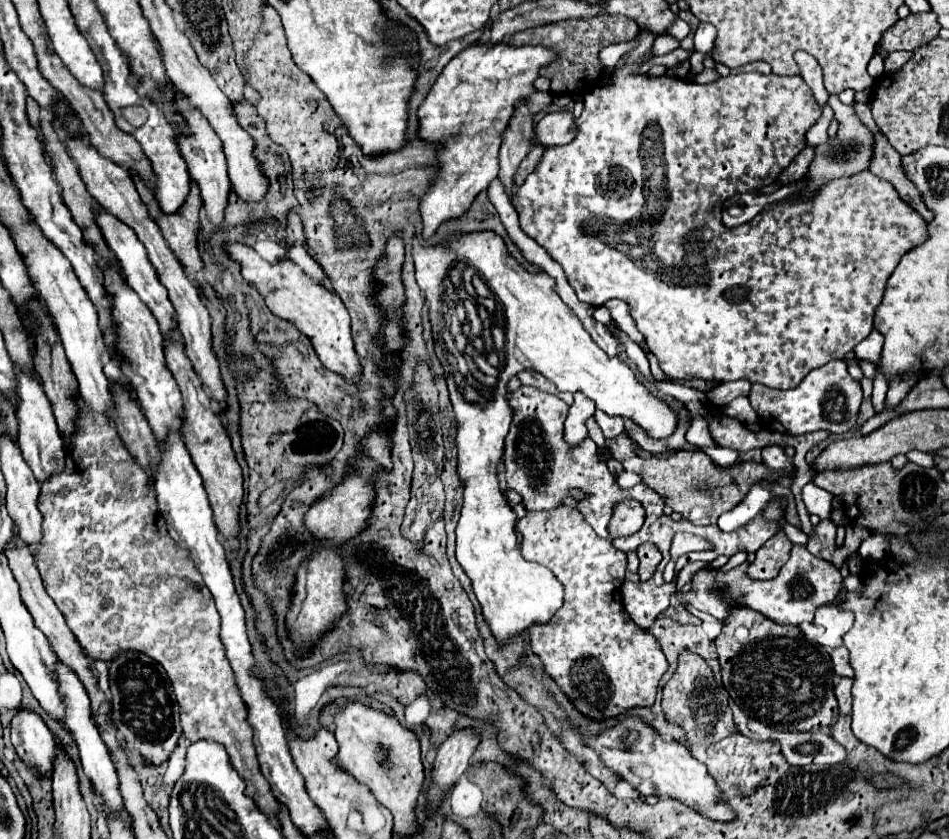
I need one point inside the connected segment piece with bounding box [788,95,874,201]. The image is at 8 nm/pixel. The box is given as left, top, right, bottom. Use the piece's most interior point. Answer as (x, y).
(850, 151)

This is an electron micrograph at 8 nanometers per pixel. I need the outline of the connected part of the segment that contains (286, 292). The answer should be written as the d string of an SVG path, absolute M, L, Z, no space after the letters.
M228 243L224 247L226 255L240 265L242 277L258 289L262 299L266 301L268 309L284 319L290 321L300 333L304 333L318 359L334 373L340 373L344 379L356 383L362 367L358 365L358 355L354 351L354 341L350 335L350 315L342 303L342 299L336 295L336 291L322 287L316 283L310 275L306 275L294 261L289 258L279 260L276 265L264 261L252 247L244 243Z

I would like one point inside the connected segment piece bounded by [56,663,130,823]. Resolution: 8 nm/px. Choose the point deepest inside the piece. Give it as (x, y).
(96, 761)

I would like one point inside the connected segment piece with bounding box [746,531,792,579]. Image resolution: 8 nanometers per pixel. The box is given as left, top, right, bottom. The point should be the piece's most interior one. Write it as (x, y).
(774, 553)

